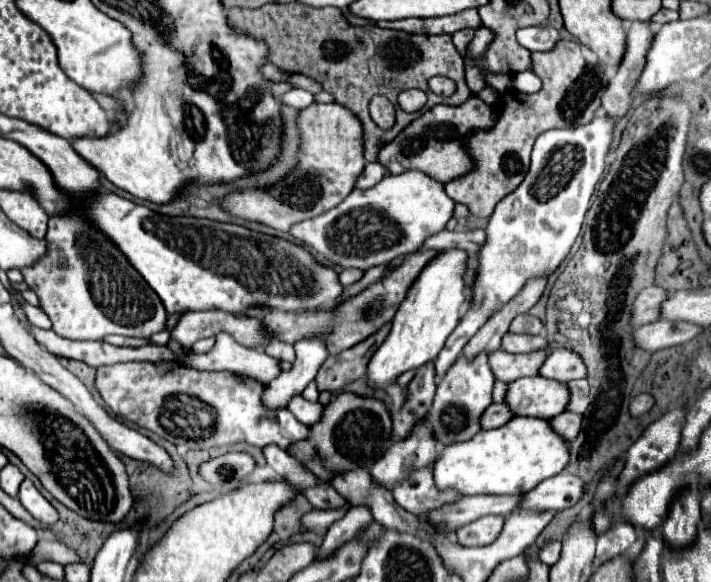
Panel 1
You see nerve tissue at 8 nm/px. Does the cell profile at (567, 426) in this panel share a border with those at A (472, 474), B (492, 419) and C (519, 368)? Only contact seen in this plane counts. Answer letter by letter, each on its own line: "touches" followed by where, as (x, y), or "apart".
A: touches (557, 432)
B: apart
C: apart

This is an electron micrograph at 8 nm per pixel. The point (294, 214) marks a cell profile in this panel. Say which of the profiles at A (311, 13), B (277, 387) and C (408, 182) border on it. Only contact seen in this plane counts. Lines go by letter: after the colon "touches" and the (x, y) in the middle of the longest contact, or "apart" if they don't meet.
A: touches (361, 124)
B: apart
C: touches (321, 213)

